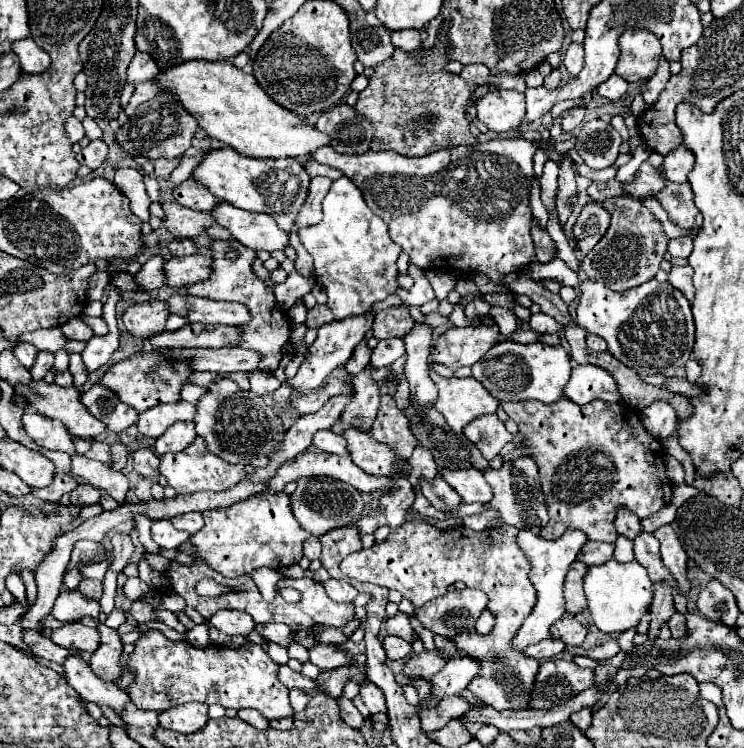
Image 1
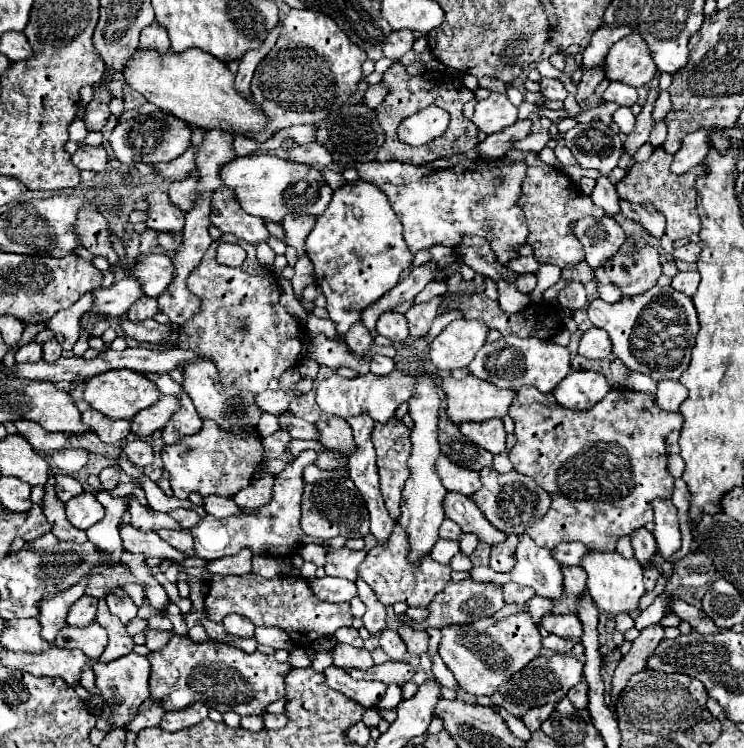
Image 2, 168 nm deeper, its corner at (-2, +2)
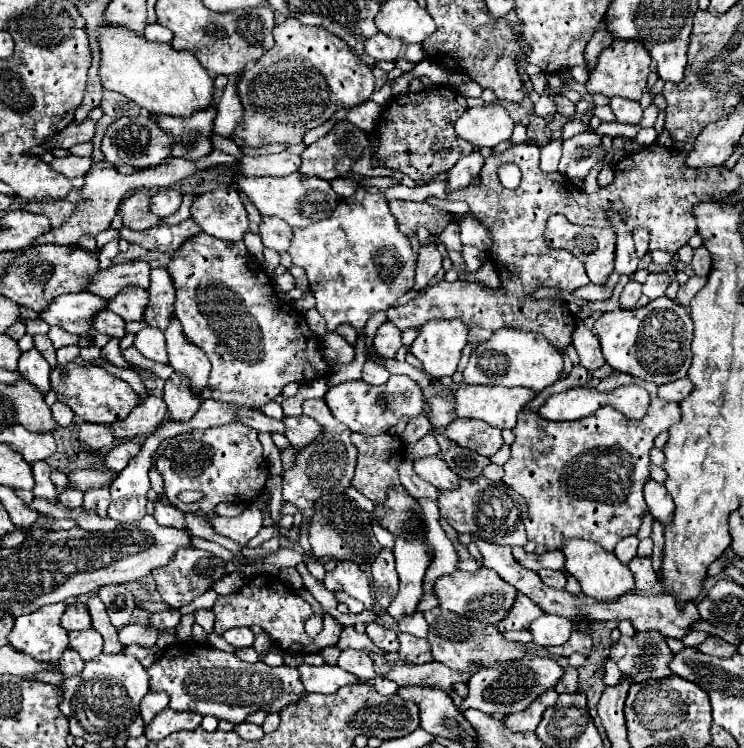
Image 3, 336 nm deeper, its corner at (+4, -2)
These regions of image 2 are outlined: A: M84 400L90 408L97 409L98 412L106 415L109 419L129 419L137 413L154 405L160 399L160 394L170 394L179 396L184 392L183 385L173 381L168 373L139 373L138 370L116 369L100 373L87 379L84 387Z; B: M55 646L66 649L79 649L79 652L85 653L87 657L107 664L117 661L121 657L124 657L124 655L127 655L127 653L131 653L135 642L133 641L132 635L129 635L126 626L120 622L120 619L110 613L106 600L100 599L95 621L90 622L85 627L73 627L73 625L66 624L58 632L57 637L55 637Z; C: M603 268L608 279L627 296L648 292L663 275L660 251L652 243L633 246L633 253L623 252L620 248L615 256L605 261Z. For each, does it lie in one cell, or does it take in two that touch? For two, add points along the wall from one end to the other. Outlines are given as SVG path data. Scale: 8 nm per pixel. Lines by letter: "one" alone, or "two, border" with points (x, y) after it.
A: two, border (145, 373), (153, 383), (161, 393)
B: two, border (95, 619), (105, 630), (107, 636), (107, 642), (98, 659)
C: one

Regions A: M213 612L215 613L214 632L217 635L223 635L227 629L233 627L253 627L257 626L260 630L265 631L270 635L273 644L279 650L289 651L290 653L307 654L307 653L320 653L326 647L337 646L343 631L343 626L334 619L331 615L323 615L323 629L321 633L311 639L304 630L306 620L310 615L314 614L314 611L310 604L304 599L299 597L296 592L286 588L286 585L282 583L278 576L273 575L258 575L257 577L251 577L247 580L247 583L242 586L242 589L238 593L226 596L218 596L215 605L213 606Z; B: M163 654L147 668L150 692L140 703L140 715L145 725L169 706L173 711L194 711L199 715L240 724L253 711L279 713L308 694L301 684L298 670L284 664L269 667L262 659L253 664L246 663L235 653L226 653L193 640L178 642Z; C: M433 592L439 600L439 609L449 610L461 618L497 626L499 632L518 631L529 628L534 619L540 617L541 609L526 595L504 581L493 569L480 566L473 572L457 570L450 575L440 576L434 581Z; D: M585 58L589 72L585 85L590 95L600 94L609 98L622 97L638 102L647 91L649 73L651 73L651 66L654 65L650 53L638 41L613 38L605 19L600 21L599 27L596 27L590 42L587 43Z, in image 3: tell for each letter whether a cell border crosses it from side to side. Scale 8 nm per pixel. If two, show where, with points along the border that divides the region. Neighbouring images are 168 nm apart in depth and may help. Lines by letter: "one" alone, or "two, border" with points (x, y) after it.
A: one
B: two, border (150, 692), (164, 691), (169, 696), (169, 705)
C: two, border (519, 592), (508, 614), (496, 625)
D: two, border (615, 40), (599, 53), (595, 65), (588, 71)

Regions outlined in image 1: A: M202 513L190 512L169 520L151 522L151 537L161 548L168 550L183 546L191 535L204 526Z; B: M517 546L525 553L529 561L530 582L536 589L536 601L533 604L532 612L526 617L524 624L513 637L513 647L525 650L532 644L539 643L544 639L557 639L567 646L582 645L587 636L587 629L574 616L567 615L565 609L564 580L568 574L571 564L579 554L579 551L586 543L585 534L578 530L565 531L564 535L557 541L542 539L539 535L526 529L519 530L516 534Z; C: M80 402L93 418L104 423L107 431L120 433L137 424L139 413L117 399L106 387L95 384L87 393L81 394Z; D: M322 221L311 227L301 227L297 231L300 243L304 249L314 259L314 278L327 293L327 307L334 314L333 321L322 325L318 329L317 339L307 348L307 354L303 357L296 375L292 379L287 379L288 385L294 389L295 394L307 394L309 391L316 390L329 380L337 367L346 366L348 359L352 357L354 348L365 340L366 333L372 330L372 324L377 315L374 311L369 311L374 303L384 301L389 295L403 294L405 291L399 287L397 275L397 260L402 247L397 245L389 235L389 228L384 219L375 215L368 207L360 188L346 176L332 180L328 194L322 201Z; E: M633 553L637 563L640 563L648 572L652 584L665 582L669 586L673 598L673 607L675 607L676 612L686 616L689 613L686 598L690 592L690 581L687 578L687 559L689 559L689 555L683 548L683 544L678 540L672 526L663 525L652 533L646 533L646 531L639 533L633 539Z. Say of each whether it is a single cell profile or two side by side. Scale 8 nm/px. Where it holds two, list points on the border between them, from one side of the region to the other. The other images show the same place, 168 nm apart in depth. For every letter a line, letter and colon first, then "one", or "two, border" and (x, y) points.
A: two, border (170, 520), (176, 528), (185, 530), (190, 536)
B: two, border (566, 615), (563, 615), (550, 627), (551, 637)
C: one
D: two, border (368, 311), (365, 310), (359, 314), (351, 314), (335, 320)
E: two, border (652, 533), (659, 543), (658, 550), (661, 561), (677, 582), (679, 590), (686, 596)

